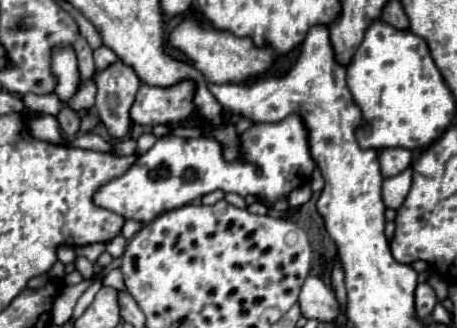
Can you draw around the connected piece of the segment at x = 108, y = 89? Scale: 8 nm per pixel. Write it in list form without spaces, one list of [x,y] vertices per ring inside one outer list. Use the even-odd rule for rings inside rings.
[[[115,62],[107,70],[99,72],[95,82],[97,82],[95,108],[109,136],[113,140],[127,138],[131,128],[129,110],[135,102],[135,94],[141,86],[141,80],[137,78],[131,66]]]

